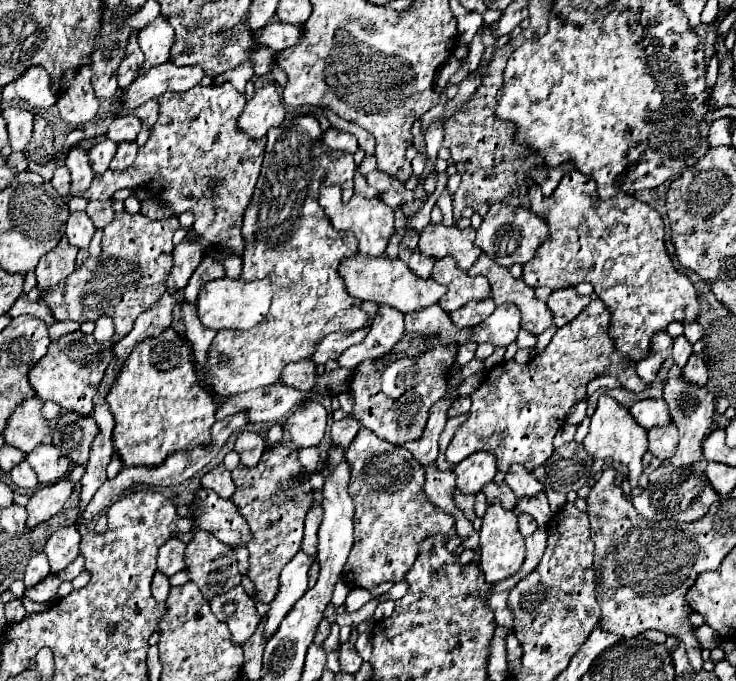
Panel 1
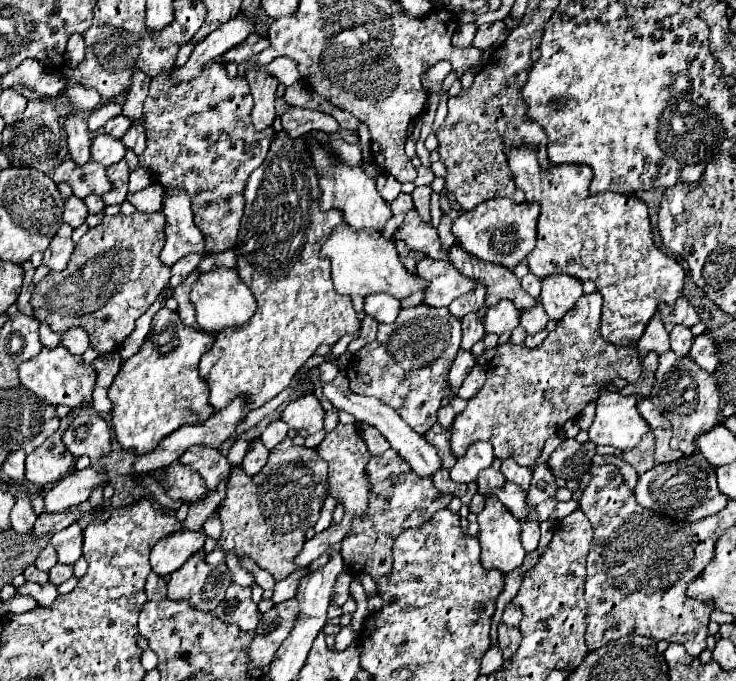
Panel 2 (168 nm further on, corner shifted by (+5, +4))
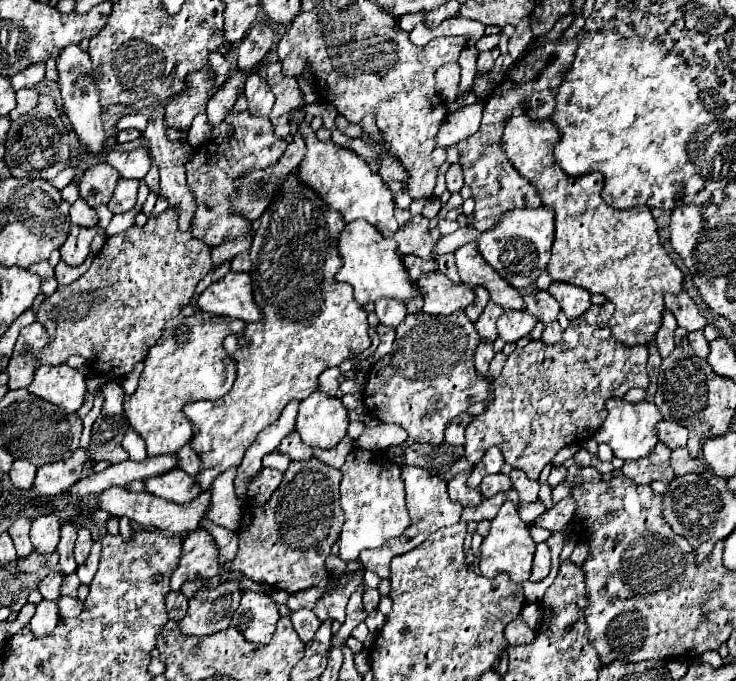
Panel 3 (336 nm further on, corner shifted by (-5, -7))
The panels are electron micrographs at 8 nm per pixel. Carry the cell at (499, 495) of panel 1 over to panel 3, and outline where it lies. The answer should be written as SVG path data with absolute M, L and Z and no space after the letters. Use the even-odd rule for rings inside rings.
M496 473L496 475L490 475L486 479L482 479L480 483L480 493L484 495L484 499L496 495L496 493L502 493L502 491L508 491L512 487L510 483L510 477L508 475L502 475L502 473Z

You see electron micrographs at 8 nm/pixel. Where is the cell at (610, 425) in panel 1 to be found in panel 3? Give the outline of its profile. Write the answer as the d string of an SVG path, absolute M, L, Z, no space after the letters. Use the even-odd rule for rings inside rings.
M608 399L606 409L608 409L608 417L602 423L602 427L596 431L594 439L598 443L608 443L614 451L614 457L620 457L624 461L646 457L654 449L654 445L658 443L656 425L662 421L658 407L654 403L648 403L648 401L628 403L624 399Z

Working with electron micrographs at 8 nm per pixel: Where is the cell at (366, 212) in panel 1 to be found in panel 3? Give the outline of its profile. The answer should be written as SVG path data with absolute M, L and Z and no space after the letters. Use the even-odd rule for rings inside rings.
M308 121L300 123L300 133L308 147L298 167L298 177L302 179L302 183L314 187L314 191L318 191L324 203L338 211L346 223L352 223L362 217L378 231L396 231L398 223L394 219L394 197L392 191L382 183L382 177L378 177L378 173L372 173L368 163L358 153L344 149L334 141L320 141Z

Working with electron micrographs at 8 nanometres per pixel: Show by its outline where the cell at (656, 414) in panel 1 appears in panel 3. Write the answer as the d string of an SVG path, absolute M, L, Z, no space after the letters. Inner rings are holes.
M660 421L658 423L658 439L668 449L684 447L686 445L686 439L688 439L688 431L682 425L674 423L674 421Z

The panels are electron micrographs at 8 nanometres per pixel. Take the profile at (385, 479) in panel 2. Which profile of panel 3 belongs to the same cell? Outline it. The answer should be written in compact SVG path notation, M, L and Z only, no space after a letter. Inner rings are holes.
M404 467L402 469L402 481L406 485L406 503L408 503L408 513L410 513L410 519L412 519L412 525L406 529L406 533L402 537L396 537L396 539L390 539L386 541L382 547L378 549L372 549L372 551L362 551L360 553L360 561L364 563L366 569L370 571L376 571L378 577L388 577L390 575L390 561L392 557L396 555L402 555L410 549L414 549L416 545L420 545L428 535L436 533L438 529L442 527L450 527L454 523L460 521L460 515L462 515L462 505L460 503L454 503L450 497L448 497L448 491L446 491L446 481L438 479L438 475L430 475L428 471L422 471L418 467Z

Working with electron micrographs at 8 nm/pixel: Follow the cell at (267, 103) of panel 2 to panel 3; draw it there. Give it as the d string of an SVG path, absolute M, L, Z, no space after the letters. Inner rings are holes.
M270 65L268 67L268 77L266 81L272 87L272 93L276 95L276 105L270 113L270 121L274 125L274 133L278 137L286 137L290 133L290 121L288 115L294 109L304 107L304 93L298 85L296 77L284 77L280 65Z

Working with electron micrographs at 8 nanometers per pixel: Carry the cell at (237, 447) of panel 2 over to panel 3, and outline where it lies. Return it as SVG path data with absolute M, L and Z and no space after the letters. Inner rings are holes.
M272 451L272 453L268 453L268 455L262 459L262 465L286 473L286 467L290 465L290 461L292 461L292 459L290 459L288 455L284 455L284 453L280 453L280 451Z

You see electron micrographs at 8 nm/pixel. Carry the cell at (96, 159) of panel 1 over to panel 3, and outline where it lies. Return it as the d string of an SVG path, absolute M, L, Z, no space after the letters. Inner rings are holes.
M146 145L128 153L110 151L106 155L106 163L110 163L124 179L144 179L152 167L152 159Z

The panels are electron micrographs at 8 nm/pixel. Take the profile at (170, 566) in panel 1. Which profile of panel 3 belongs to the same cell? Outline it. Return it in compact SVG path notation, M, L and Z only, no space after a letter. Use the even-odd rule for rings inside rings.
M204 529L188 533L182 545L180 565L170 581L172 591L180 591L180 585L186 579L212 579L216 575L218 575L218 547L214 543L214 537Z

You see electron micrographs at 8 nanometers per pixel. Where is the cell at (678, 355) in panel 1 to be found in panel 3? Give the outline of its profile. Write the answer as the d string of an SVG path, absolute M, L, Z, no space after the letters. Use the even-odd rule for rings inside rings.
M700 329L700 331L692 331L692 333L688 333L688 341L690 341L690 347L696 351L698 357L702 357L702 359L708 357L708 353L710 353L710 345L708 345L708 341L706 341L702 329Z

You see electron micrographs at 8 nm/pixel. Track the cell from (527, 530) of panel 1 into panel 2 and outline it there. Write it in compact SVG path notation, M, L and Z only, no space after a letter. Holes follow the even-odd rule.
M524 520L522 522L522 546L526 552L534 552L538 548L538 538L540 538L540 526L536 520Z

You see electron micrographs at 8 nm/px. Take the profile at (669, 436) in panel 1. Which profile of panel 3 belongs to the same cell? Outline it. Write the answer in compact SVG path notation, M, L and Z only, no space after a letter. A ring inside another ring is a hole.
M680 447L680 449L672 451L672 469L674 469L676 475L702 473L704 471L704 463L700 463L700 459L690 457L686 447Z

